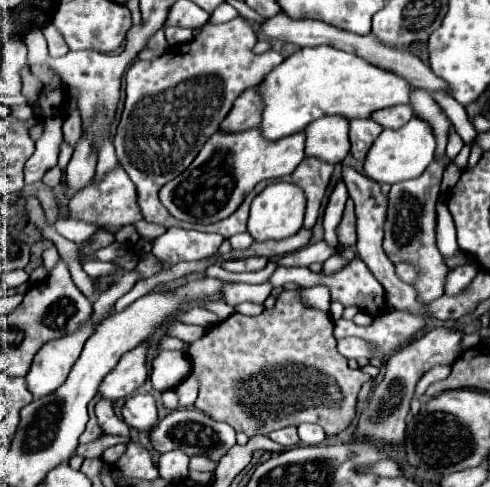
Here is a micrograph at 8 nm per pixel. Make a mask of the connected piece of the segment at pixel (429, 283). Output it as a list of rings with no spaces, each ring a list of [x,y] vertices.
[[[438,156],[422,176],[414,180],[404,180],[392,186],[388,194],[388,218],[384,228],[384,252],[392,262],[406,262],[414,264],[418,270],[418,276],[413,286],[417,291],[418,302],[422,306],[428,306],[436,298],[444,294],[444,278],[448,272],[448,266],[442,262],[442,254],[436,248],[434,242],[434,226],[436,226],[436,200],[440,196],[440,182],[442,174],[450,160],[446,156]]]

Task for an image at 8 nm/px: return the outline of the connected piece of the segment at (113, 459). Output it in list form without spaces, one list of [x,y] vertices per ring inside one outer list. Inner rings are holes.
[[[117,444],[115,446],[106,449],[102,454],[102,459],[109,464],[114,464],[117,462],[120,456],[122,456],[125,450],[126,450],[125,444]]]

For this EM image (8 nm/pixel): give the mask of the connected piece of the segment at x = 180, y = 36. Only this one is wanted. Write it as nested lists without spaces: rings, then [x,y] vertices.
[[[166,28],[166,40],[174,46],[174,44],[184,44],[192,40],[192,30],[188,28]]]

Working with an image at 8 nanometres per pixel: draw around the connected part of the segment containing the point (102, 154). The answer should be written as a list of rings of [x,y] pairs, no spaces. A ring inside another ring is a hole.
[[[104,138],[100,144],[100,152],[98,152],[98,168],[96,168],[96,178],[106,174],[108,170],[112,170],[118,164],[116,154],[114,154],[114,146],[110,142],[110,138]]]

